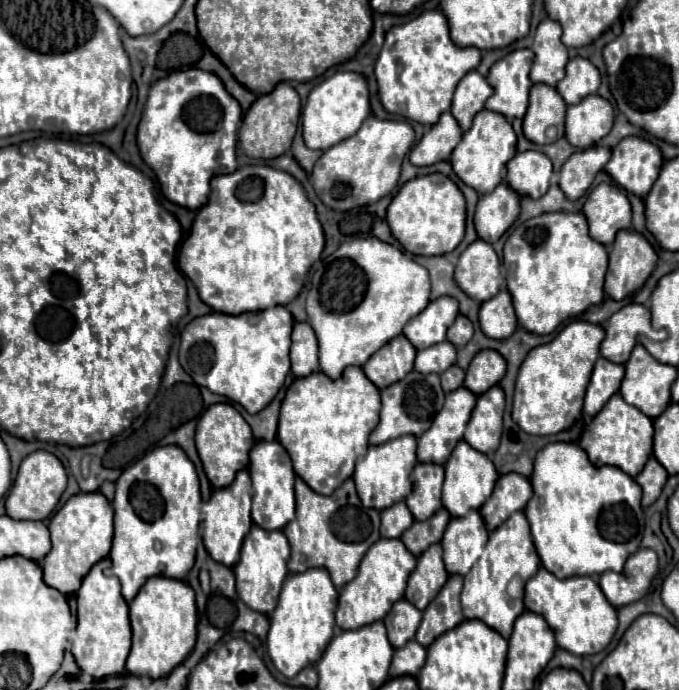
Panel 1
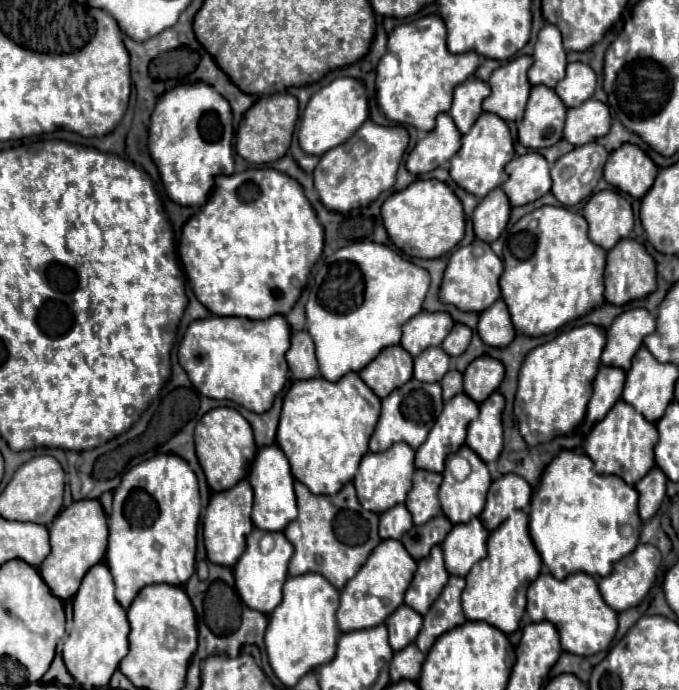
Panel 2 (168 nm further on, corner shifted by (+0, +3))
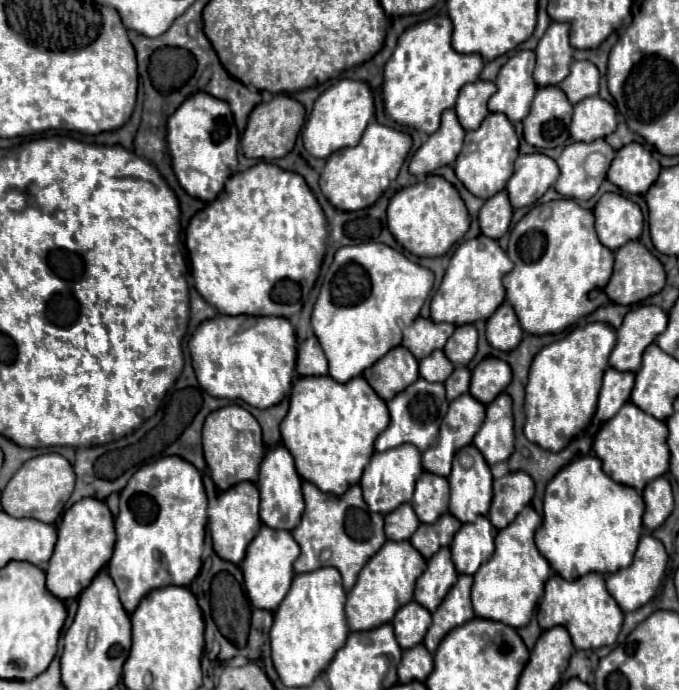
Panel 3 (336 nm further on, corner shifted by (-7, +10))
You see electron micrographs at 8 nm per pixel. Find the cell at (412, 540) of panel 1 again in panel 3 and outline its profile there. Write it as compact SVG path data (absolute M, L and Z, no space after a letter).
M444 514L434 524L420 524L418 530L414 532L414 536L410 538L410 542L428 560L434 552L438 552L438 548L450 544L450 540L458 528L460 528L460 522L454 516Z

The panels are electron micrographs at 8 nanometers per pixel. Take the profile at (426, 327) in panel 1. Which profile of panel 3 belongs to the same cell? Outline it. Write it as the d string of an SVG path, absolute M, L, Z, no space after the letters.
M416 318L404 332L402 346L410 348L414 356L420 360L428 356L432 350L444 348L446 340L454 332L454 324L448 322L434 322L430 318Z

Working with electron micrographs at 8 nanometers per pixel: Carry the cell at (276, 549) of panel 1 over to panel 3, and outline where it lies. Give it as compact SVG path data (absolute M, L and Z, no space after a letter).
M270 526L260 528L258 536L250 542L250 546L246 550L246 558L240 564L246 594L254 608L262 608L262 610L270 610L270 612L274 612L278 608L278 604L284 600L284 596L290 588L290 582L294 578L292 564L298 558L298 554L300 554L300 546L288 530L275 530Z

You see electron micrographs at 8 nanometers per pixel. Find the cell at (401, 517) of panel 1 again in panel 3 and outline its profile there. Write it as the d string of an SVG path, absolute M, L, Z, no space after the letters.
M400 504L394 512L386 514L384 520L386 520L386 536L390 540L408 540L420 524L410 504Z

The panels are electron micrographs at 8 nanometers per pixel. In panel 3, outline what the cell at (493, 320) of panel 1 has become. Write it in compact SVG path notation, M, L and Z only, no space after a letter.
M500 304L498 310L486 320L486 338L490 346L498 350L514 350L520 344L522 328L510 304Z

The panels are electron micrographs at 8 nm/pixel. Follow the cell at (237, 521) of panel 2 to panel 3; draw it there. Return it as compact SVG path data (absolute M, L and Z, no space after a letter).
M240 482L218 494L218 500L212 508L208 508L208 528L214 542L214 552L234 564L240 564L246 552L246 546L258 534L262 522L259 516L260 496L254 482Z

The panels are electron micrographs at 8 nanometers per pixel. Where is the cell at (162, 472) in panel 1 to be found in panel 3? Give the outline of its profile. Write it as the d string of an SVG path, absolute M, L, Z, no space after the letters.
M164 456L144 464L120 492L116 546L106 566L126 612L134 612L146 592L162 584L188 586L202 566L206 534L206 492L200 472L180 456Z

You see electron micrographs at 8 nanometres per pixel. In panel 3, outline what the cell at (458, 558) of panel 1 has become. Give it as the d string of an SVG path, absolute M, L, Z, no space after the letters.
M478 516L476 522L462 524L450 544L452 560L460 574L474 574L492 556L494 536L496 528L486 516Z

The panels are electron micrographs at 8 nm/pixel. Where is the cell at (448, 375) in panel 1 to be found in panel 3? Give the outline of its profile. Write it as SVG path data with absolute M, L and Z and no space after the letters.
M458 364L454 368L454 372L450 374L450 378L444 382L444 386L446 386L448 400L454 400L454 398L466 394L468 392L468 386L470 386L470 370L466 366Z

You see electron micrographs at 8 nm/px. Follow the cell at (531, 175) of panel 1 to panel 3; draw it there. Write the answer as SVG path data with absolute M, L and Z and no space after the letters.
M520 154L514 164L514 174L508 180L506 192L514 208L532 206L556 182L558 164L546 154Z

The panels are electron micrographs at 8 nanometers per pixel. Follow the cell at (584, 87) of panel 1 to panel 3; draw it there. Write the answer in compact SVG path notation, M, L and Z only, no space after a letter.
M576 60L570 66L570 74L558 86L572 104L578 104L588 96L598 94L598 82L600 82L598 68L588 60Z

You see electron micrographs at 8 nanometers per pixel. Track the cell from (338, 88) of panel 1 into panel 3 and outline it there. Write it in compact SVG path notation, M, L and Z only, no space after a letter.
M350 78L338 80L326 92L322 92L314 102L312 114L308 116L302 130L304 148L316 158L328 158L338 148L354 146L358 144L372 116L374 116L374 100L372 100L370 86L366 82L350 80Z

